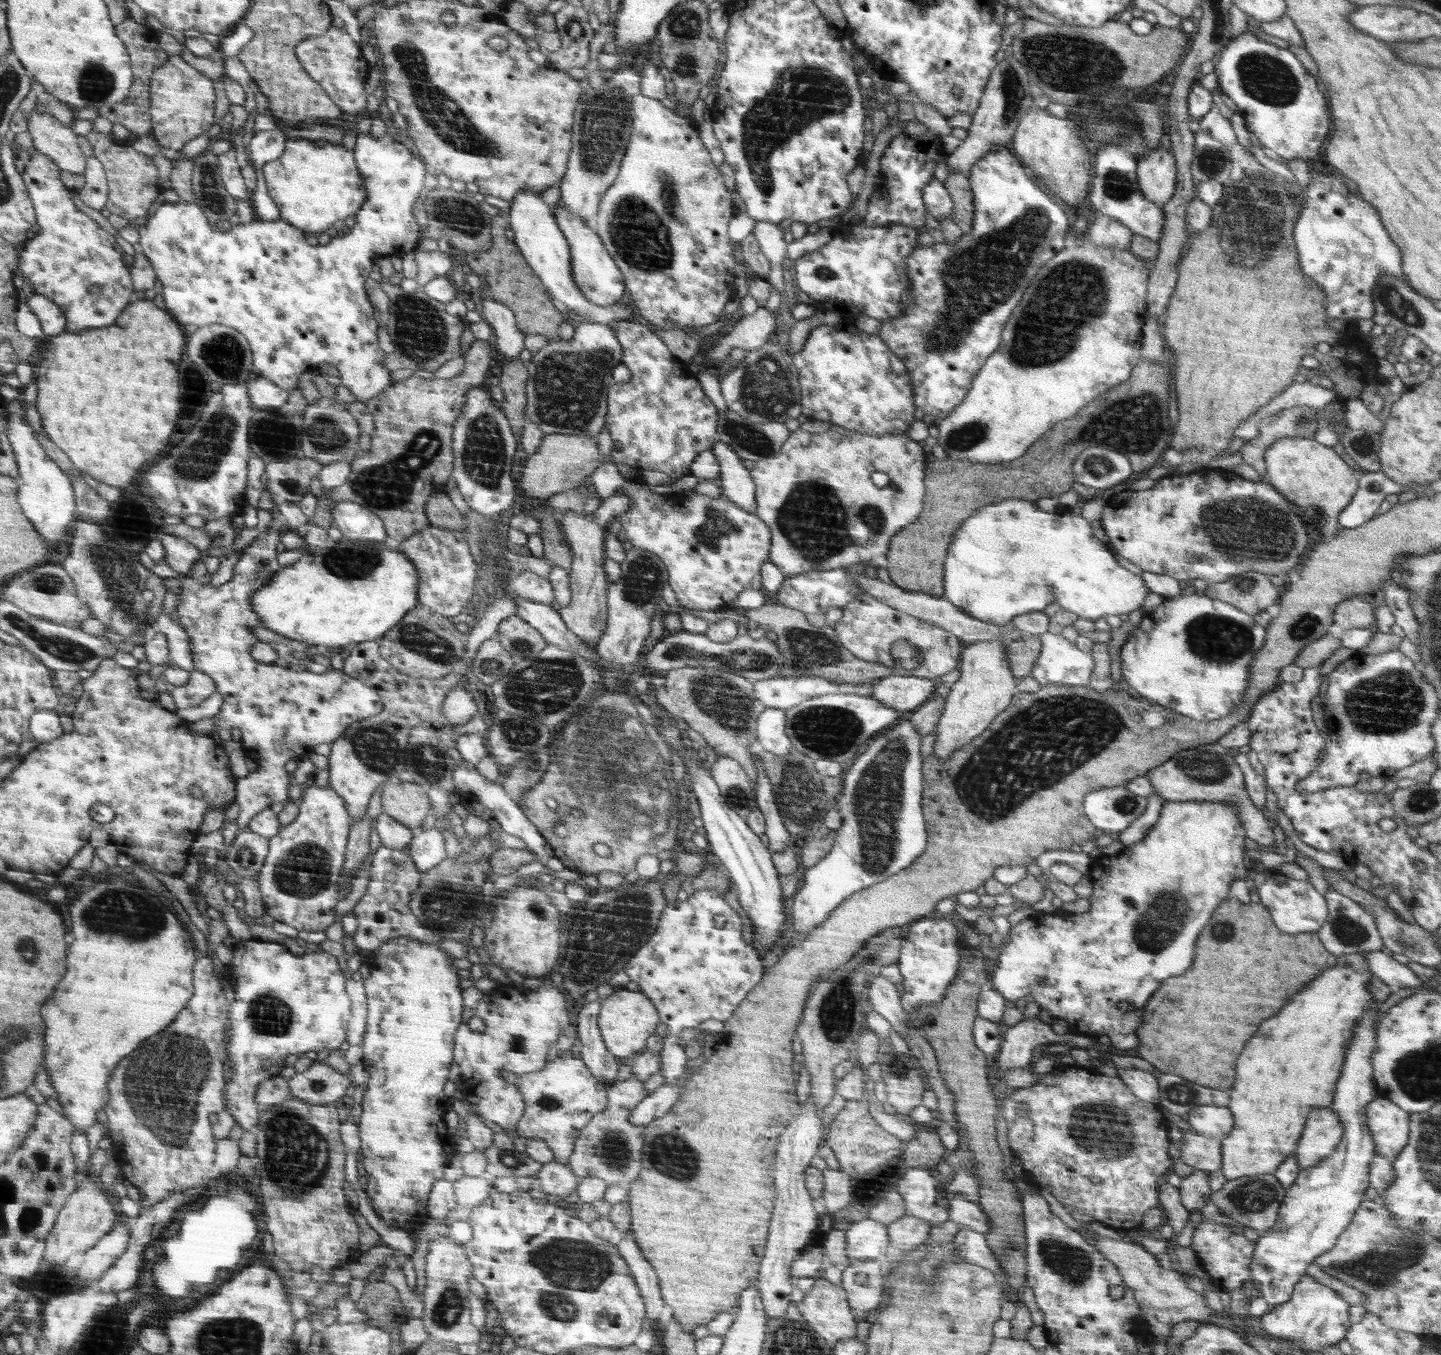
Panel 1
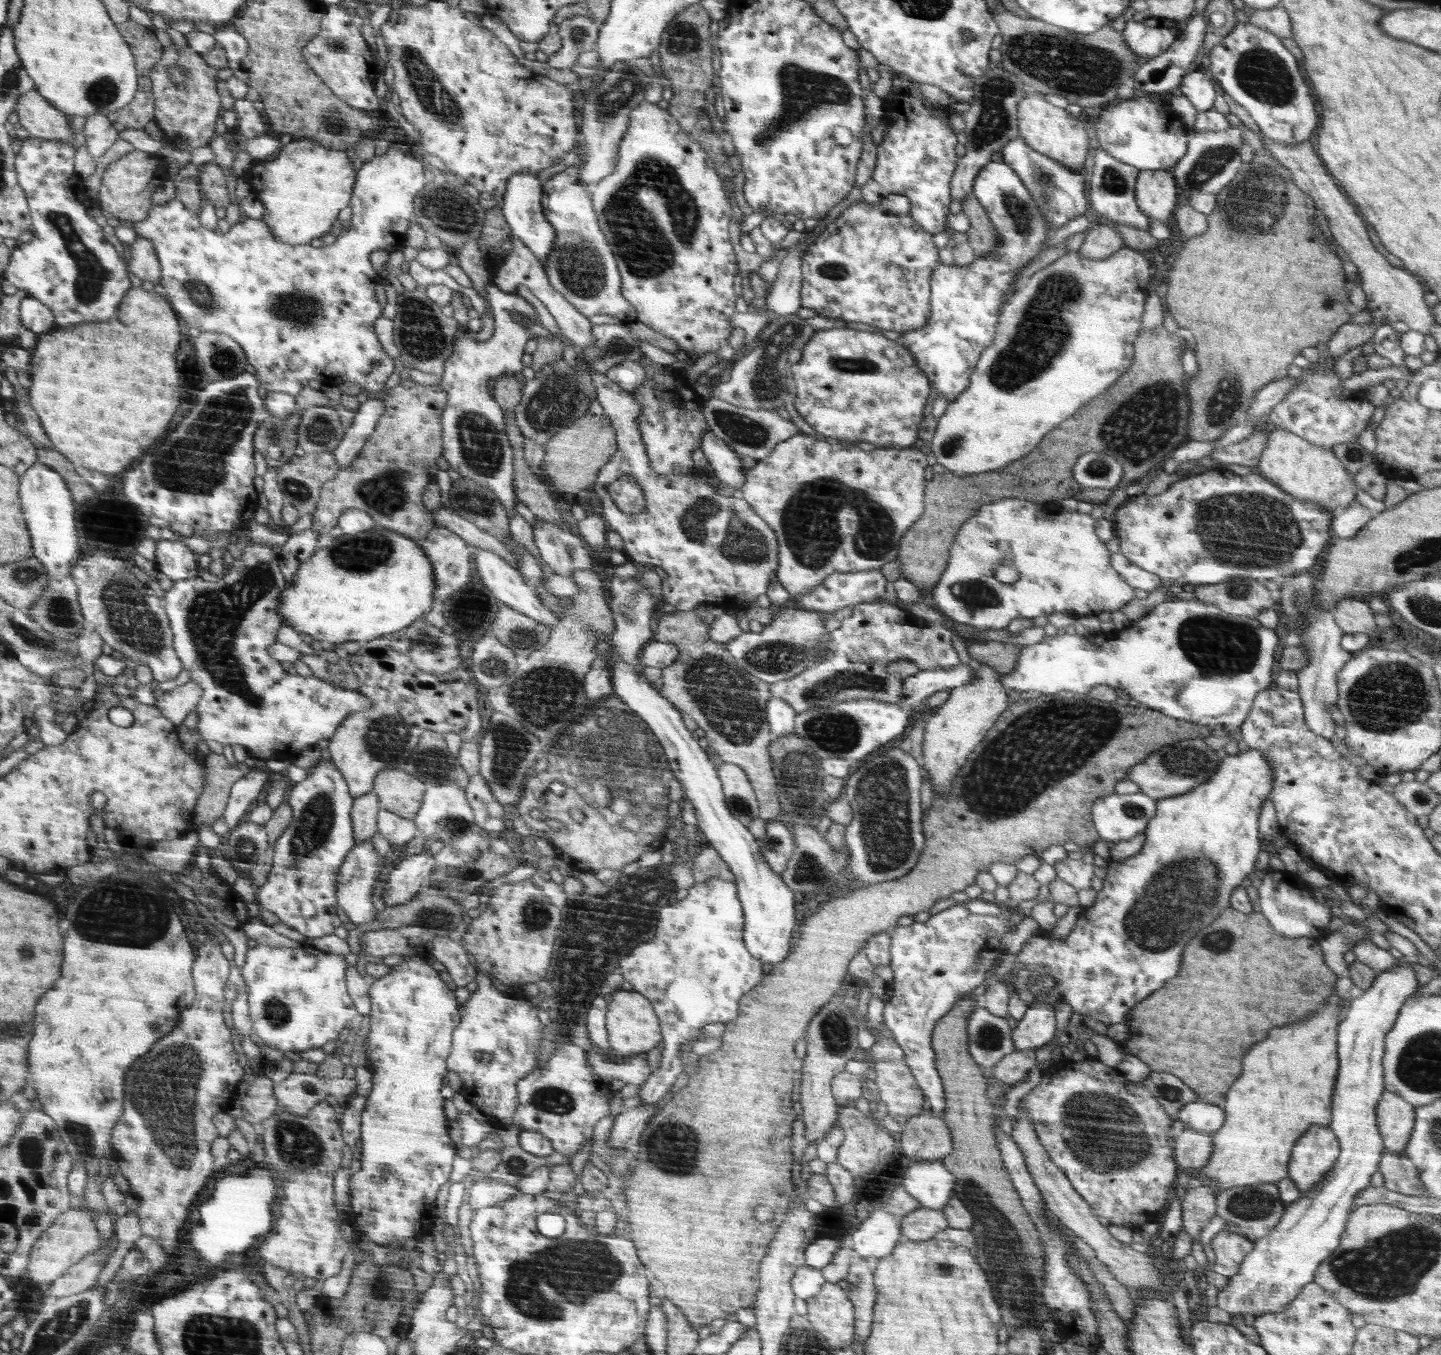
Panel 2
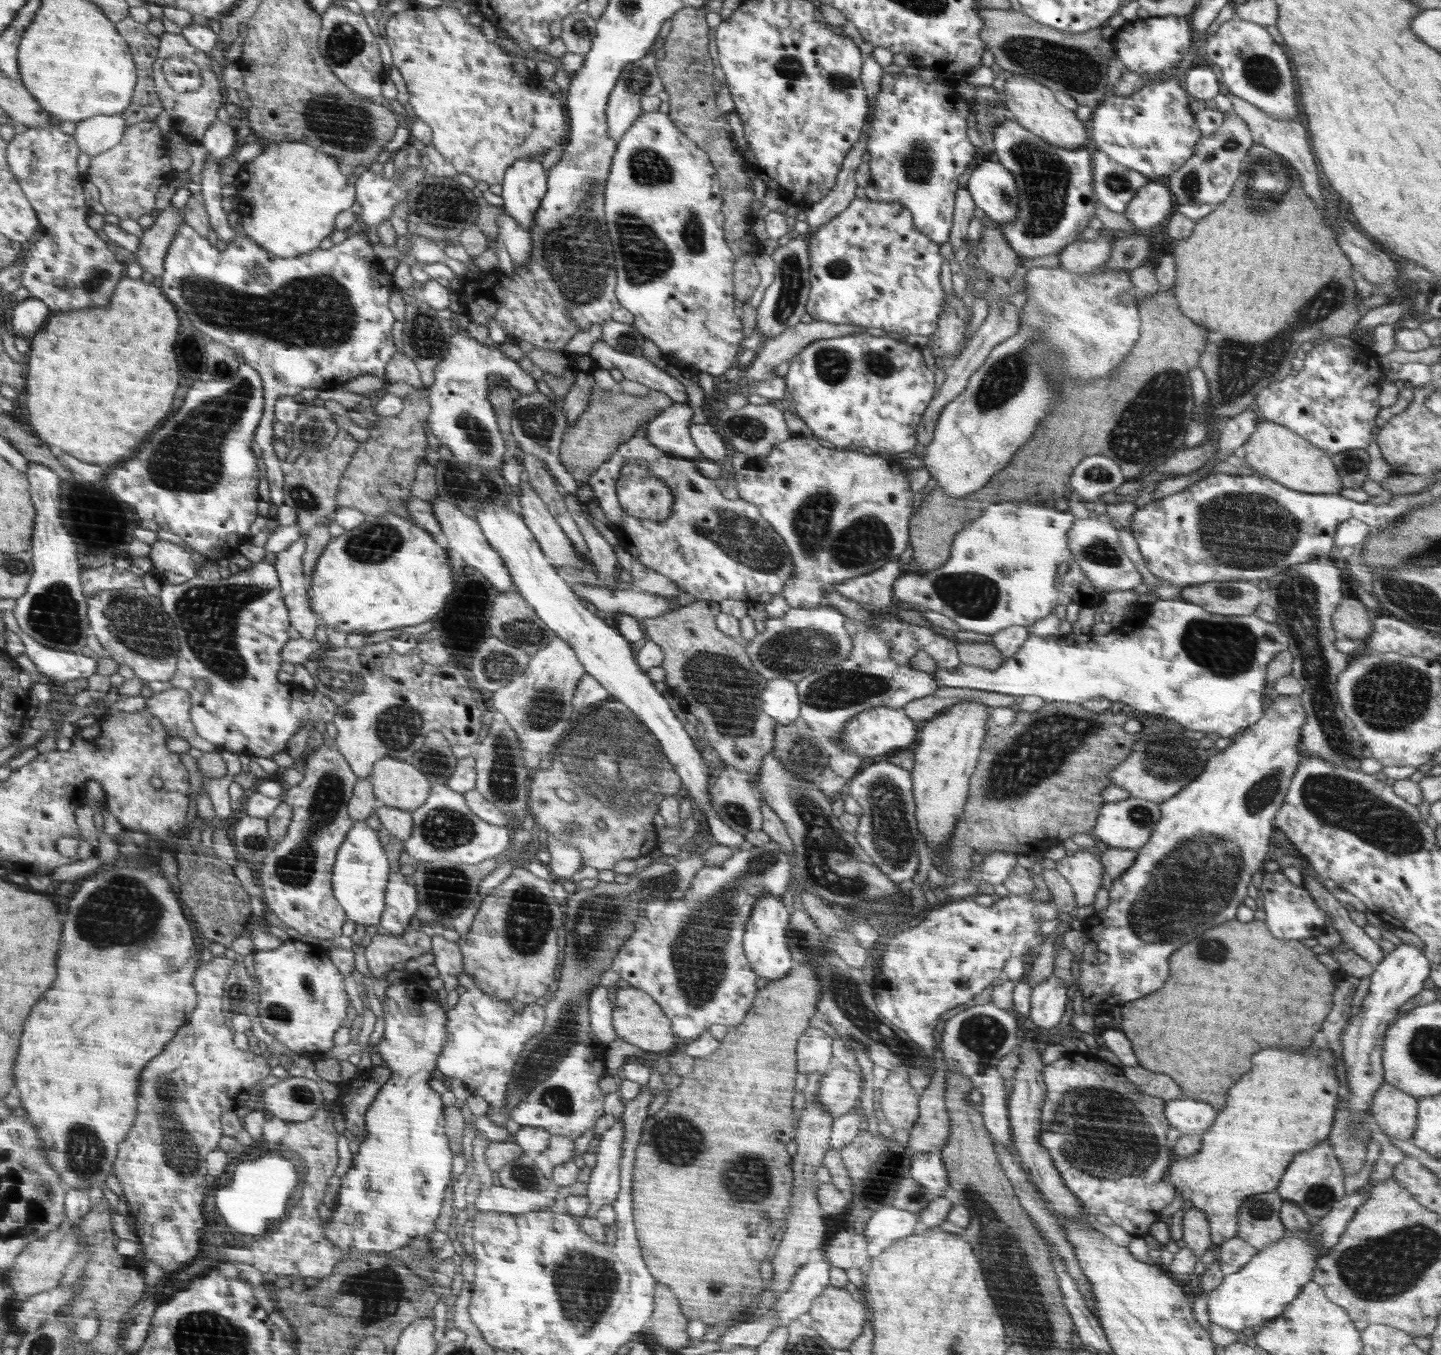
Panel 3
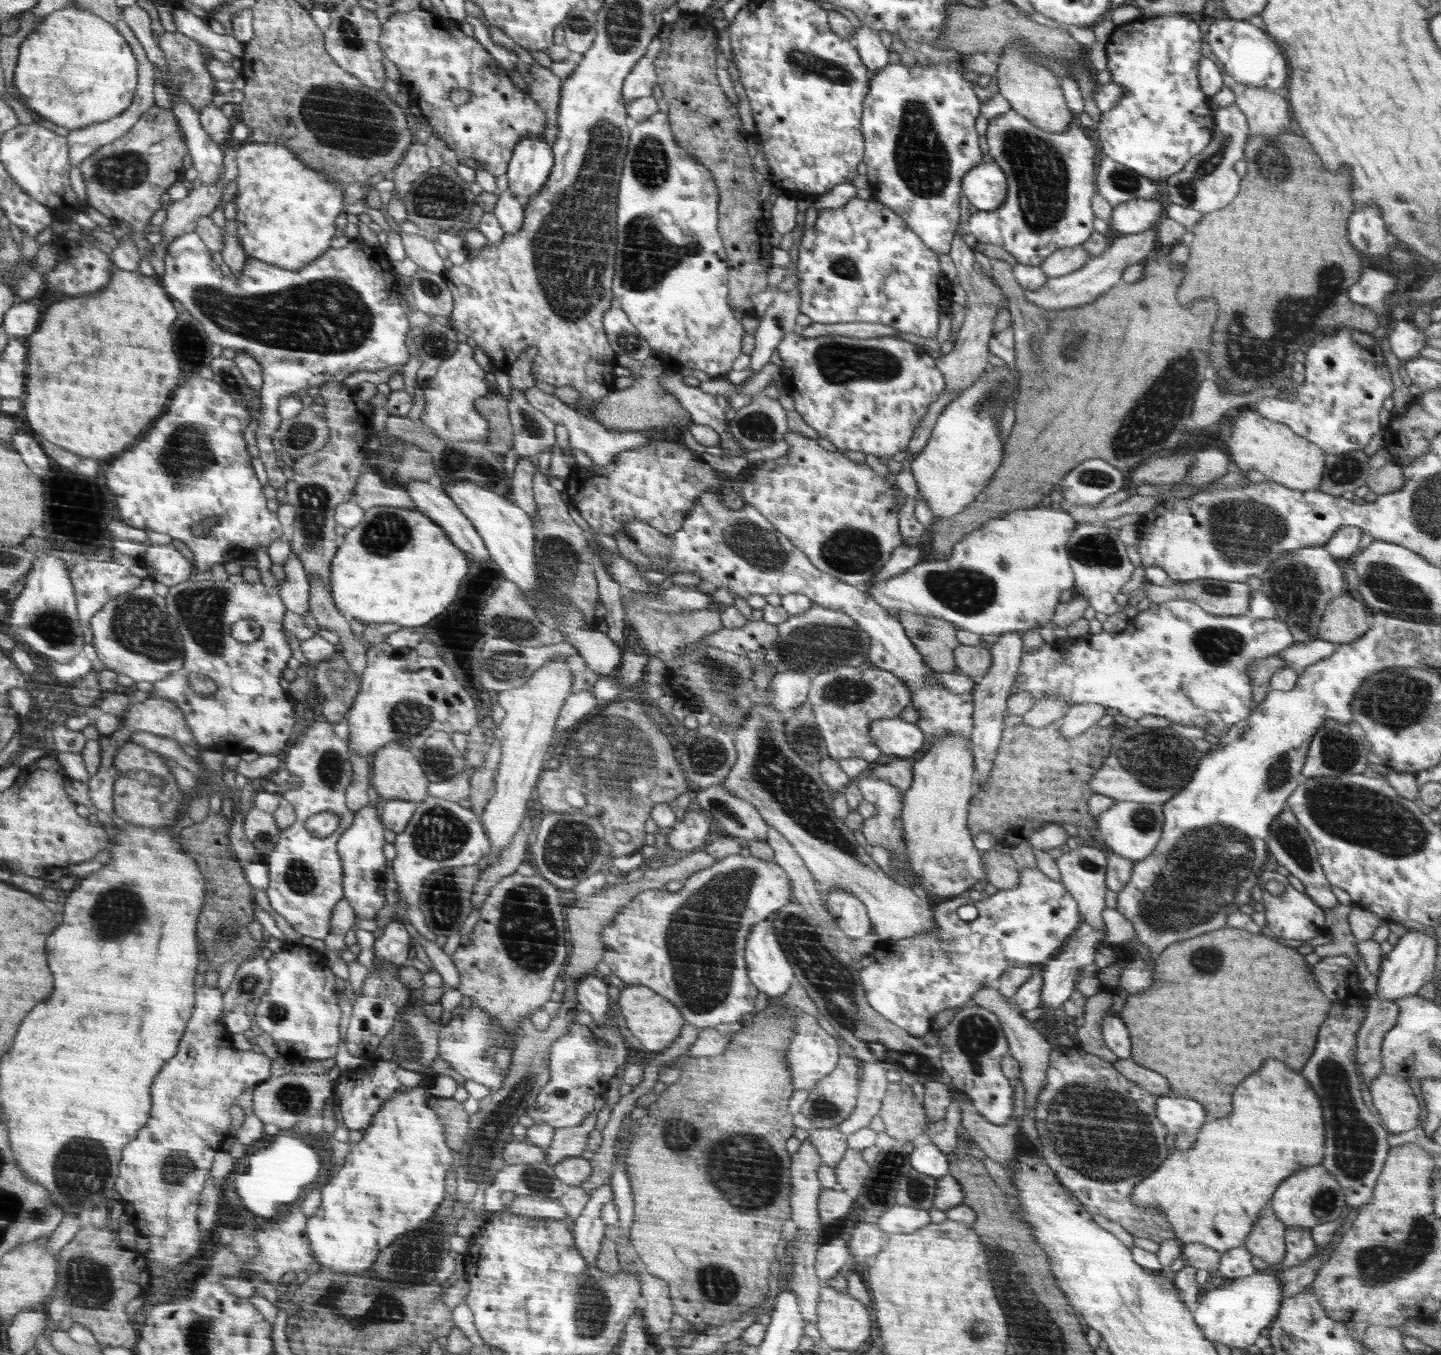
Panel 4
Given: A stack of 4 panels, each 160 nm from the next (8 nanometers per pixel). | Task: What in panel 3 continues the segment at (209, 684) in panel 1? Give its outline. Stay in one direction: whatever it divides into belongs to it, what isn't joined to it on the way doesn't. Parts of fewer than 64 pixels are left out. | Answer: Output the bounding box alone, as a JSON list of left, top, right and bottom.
[146,687,224,754]

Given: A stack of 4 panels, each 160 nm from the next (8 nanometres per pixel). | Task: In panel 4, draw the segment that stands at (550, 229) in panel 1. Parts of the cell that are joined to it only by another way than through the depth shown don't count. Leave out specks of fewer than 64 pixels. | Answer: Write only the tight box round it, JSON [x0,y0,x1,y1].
[507,136,554,205]

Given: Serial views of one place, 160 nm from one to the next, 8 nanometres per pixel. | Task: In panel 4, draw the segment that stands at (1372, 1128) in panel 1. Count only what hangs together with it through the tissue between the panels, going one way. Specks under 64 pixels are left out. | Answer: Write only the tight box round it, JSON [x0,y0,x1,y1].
[1369,1072,1420,1134]

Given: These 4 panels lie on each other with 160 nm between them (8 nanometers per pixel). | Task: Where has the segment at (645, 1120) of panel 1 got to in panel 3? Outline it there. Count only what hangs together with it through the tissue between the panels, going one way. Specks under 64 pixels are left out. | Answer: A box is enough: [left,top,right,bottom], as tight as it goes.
[585,1119,624,1219]

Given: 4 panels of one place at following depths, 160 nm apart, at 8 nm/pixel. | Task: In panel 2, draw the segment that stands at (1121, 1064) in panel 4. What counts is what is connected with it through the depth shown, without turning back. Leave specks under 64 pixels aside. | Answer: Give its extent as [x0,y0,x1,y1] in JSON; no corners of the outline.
[1140,1072,1198,1121]

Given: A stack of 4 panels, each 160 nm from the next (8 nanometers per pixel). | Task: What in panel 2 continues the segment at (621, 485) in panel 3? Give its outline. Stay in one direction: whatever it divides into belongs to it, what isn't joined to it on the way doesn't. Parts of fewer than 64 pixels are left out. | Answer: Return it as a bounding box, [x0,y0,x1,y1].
[608,475,647,514]

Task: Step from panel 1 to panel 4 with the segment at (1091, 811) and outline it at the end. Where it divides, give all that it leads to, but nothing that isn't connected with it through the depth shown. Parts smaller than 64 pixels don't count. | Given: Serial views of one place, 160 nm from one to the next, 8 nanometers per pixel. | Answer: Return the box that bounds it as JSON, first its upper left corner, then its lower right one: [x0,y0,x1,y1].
[1095,801,1163,860]

